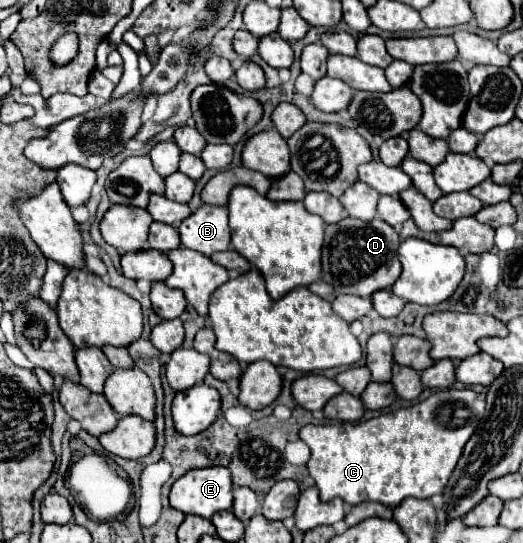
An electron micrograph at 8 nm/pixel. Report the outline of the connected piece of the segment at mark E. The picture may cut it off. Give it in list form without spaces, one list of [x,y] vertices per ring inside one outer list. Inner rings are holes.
[[[224,466],[190,470],[172,484],[170,506],[202,518],[232,508],[232,478]]]

